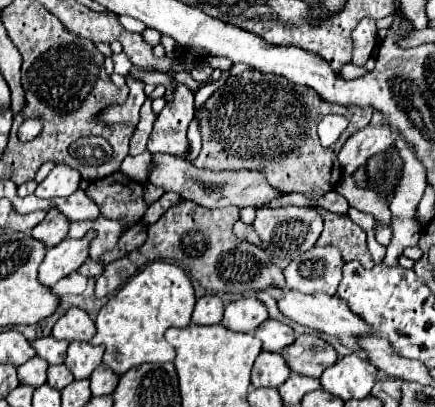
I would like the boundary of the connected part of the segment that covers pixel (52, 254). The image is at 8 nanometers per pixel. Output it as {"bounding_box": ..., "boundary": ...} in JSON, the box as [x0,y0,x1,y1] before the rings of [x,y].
{"bounding_box":[39,231,95,287],"boundary":[[[87,231],[83,239],[63,239],[57,247],[51,247],[39,267],[39,279],[43,285],[53,287],[61,277],[77,271],[89,259],[89,245],[95,239],[95,231]]]}

